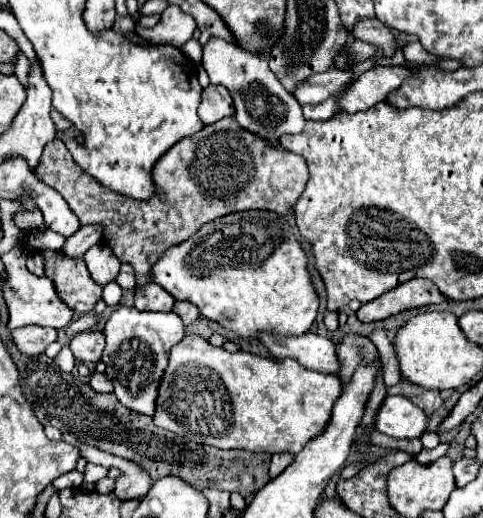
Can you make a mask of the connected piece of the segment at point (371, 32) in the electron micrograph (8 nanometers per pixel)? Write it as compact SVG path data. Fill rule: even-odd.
M375 17L363 19L363 23L359 23L359 27L355 27L353 37L361 39L361 41L369 41L375 47L383 49L383 57L395 55L395 35L383 23L379 23L379 19L375 19Z

